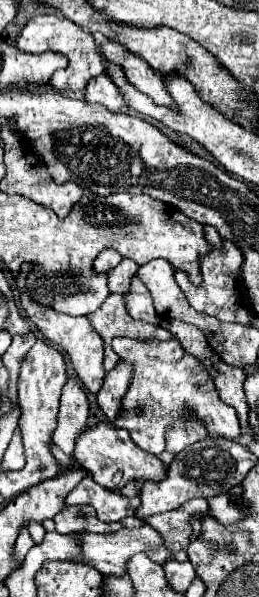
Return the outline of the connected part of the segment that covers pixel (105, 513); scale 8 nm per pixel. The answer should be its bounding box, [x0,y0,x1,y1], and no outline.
[65,474,137,522]

